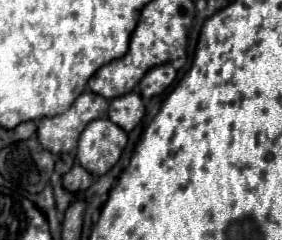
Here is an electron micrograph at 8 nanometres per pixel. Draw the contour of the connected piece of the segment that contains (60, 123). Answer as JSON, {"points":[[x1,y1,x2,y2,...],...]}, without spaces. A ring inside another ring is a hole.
{"points":[[84,91,68,111,56,117,42,119,38,123,38,141,54,155,74,153,76,143,84,127,104,117,108,111,108,101,92,91]]}

